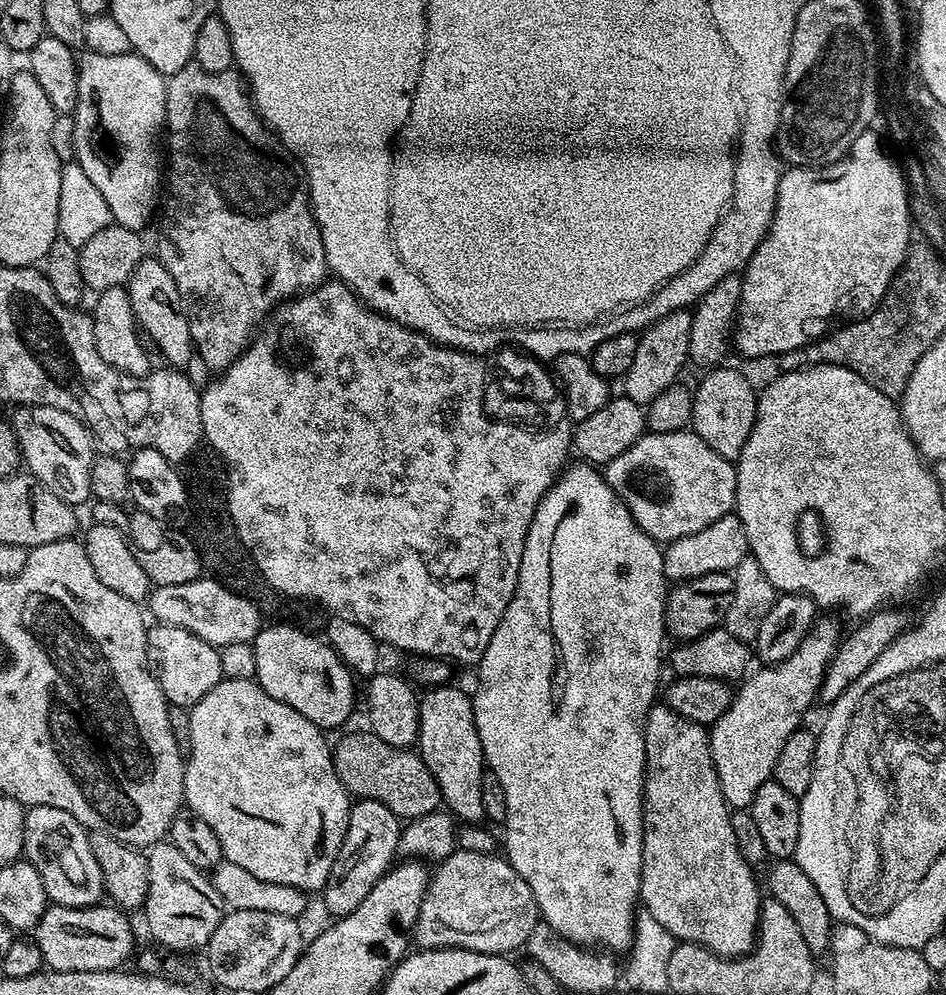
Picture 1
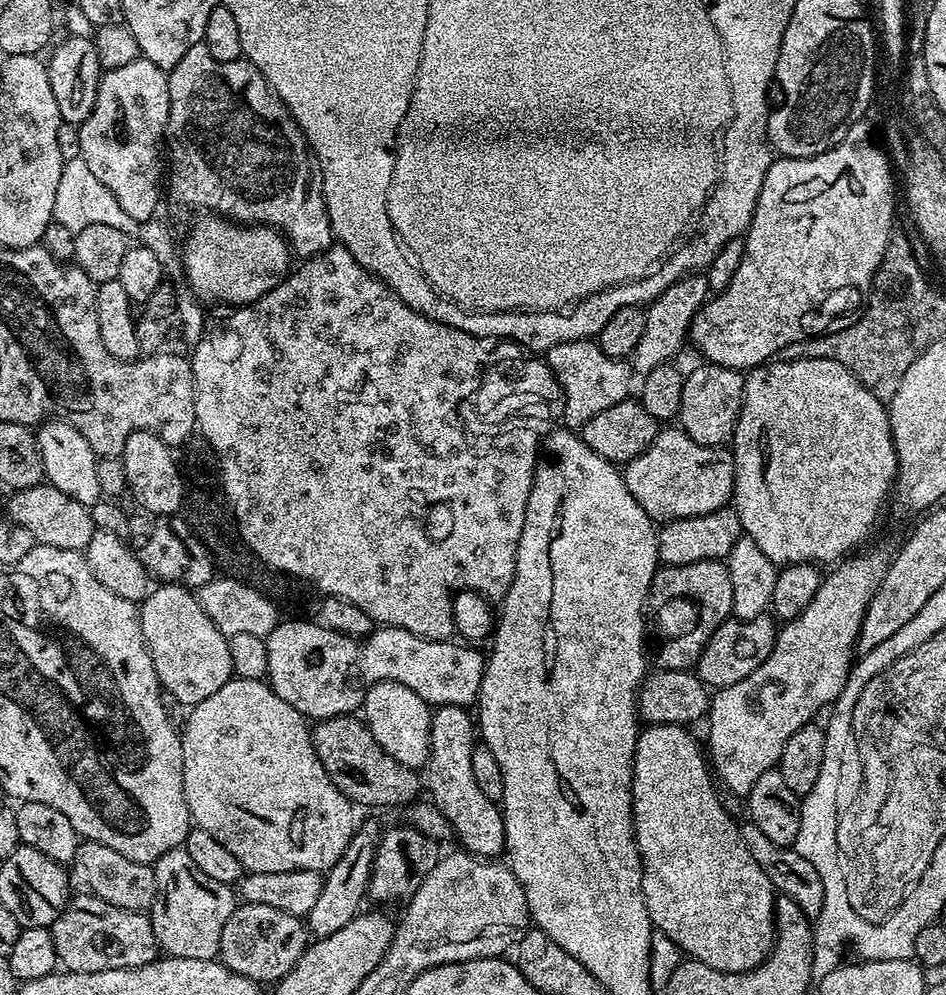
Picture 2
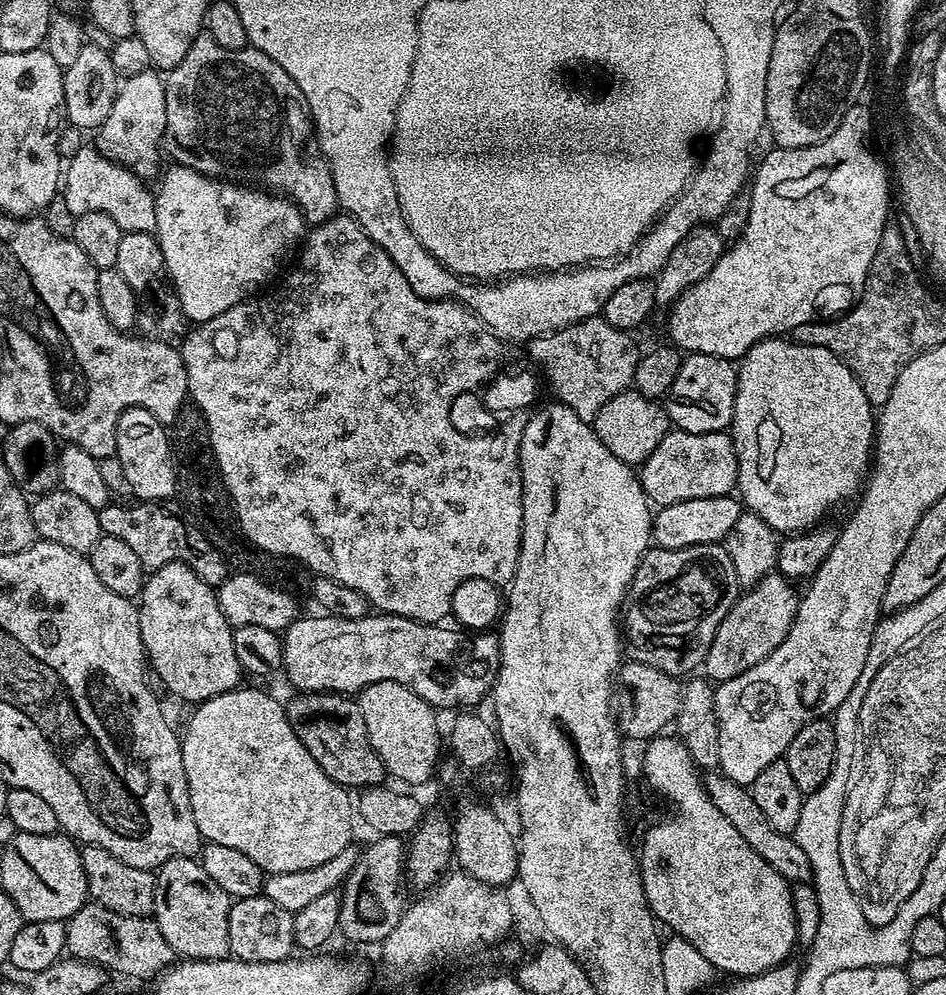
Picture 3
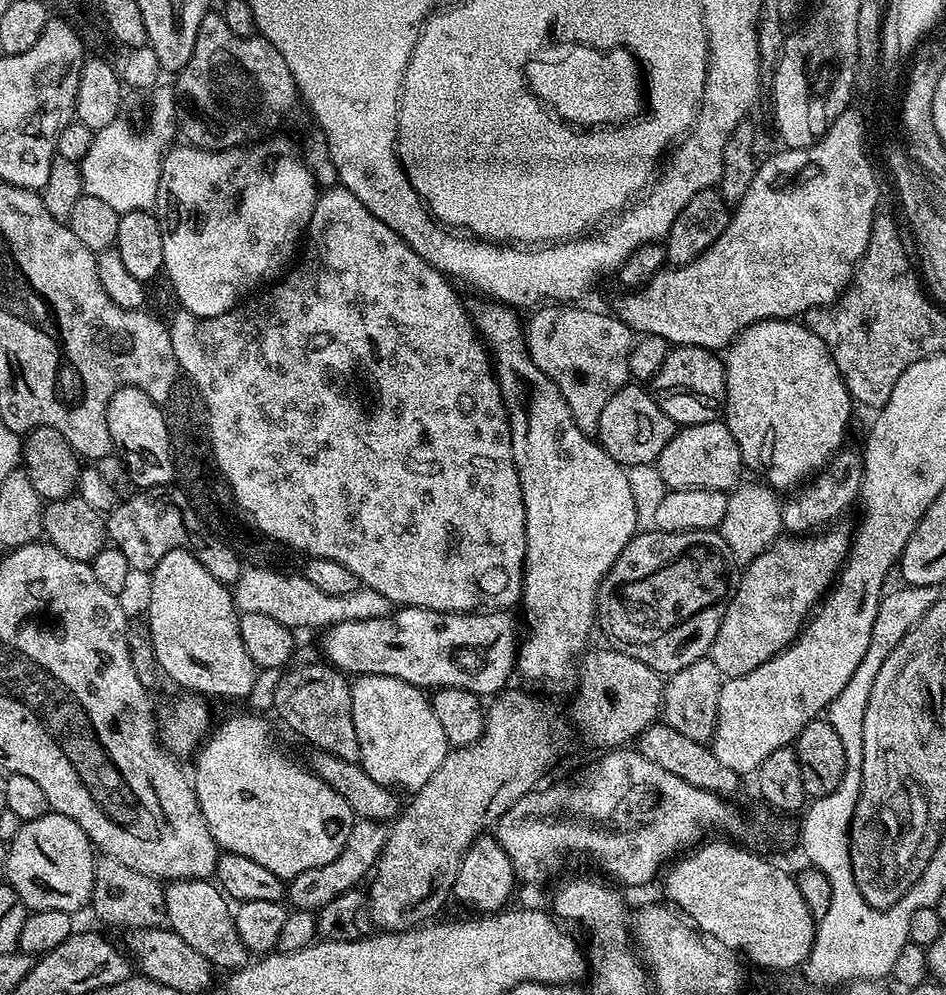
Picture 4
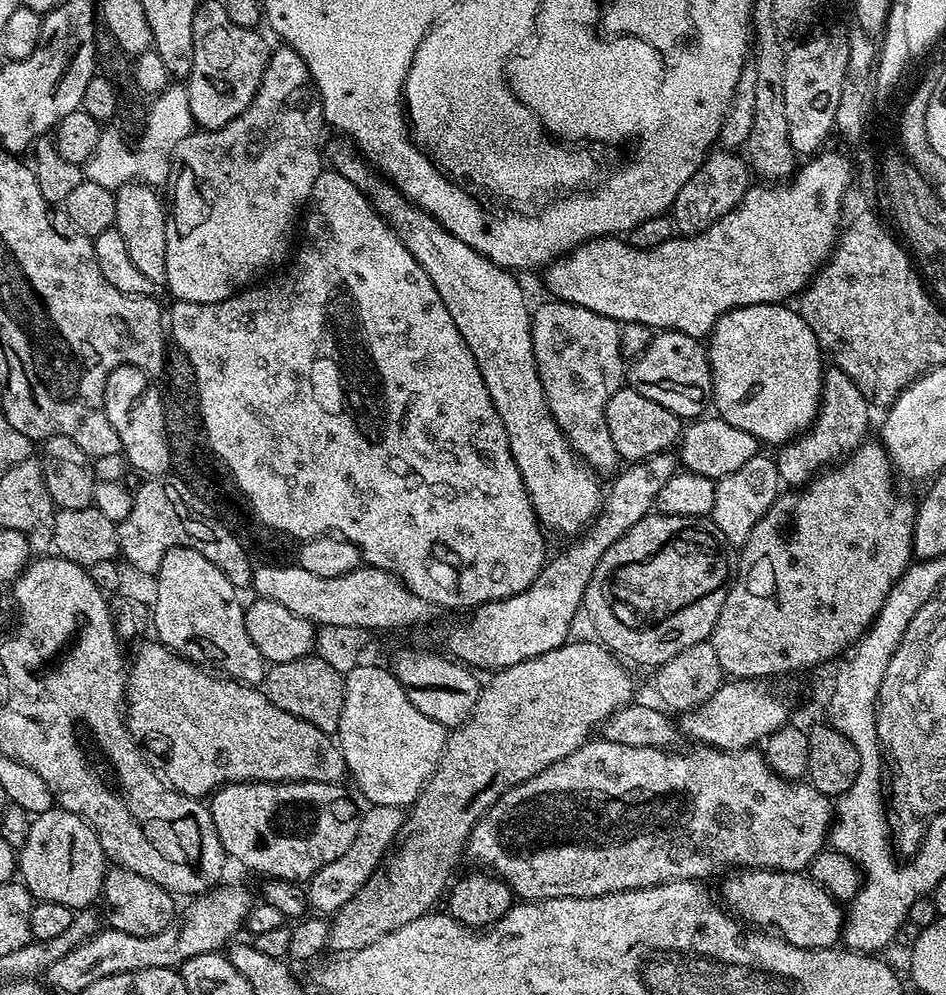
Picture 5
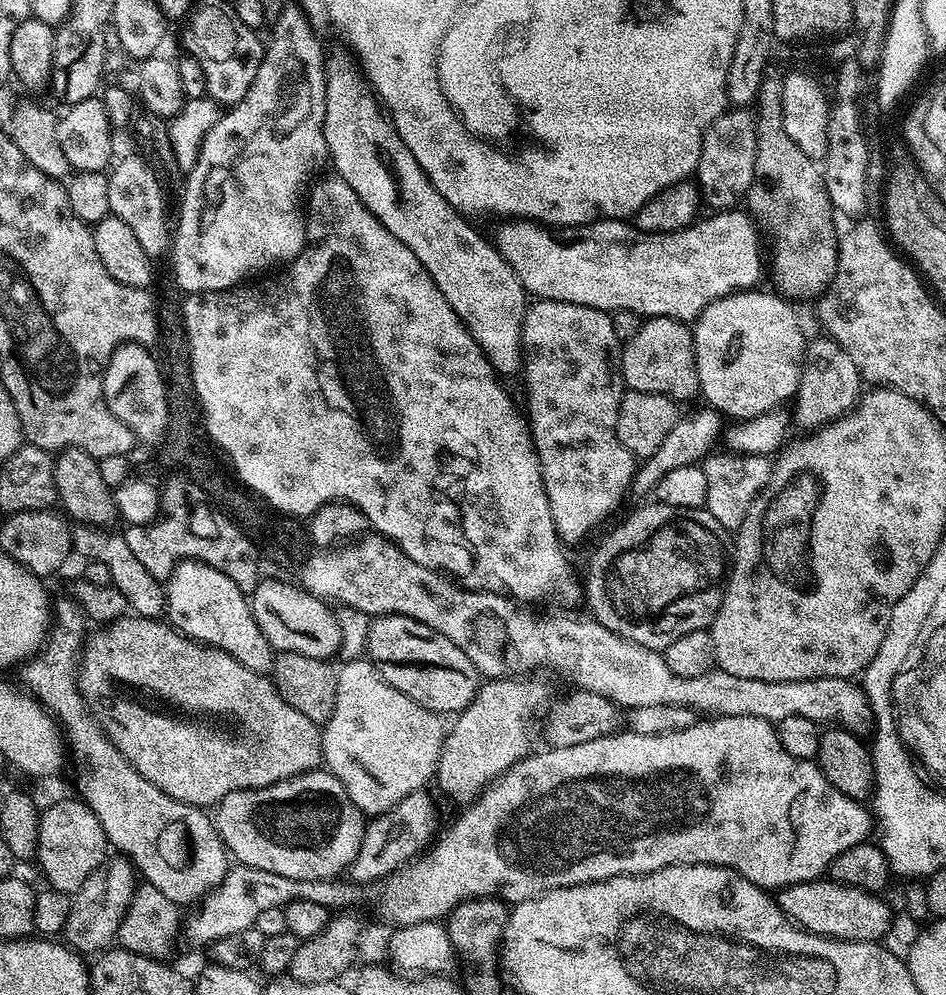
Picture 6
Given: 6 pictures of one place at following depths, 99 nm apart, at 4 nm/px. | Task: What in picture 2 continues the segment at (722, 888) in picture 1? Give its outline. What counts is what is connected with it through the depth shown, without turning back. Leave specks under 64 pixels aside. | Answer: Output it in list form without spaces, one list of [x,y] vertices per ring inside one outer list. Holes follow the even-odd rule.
[[[648,724],[636,737],[636,753],[632,763],[632,824],[636,828],[636,845],[640,851],[642,894],[646,902],[646,910],[652,919],[653,929],[668,935],[680,947],[680,951],[691,959],[701,960],[716,972],[749,972],[751,968],[757,968],[772,950],[776,938],[776,897],[778,893],[772,887],[770,878],[766,878],[762,866],[754,862],[754,854],[750,854],[740,833],[741,825],[727,813],[722,803],[718,802],[717,785],[714,783],[705,749],[701,745],[699,748],[695,738],[688,732],[691,731],[682,724]]]

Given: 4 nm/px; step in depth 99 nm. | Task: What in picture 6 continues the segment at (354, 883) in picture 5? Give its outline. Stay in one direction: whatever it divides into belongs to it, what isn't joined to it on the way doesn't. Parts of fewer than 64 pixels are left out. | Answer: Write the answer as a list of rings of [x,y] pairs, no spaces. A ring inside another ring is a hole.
[[[421,790],[402,798],[389,812],[371,817],[365,823],[362,846],[350,869],[350,876],[357,884],[371,884],[396,872],[405,864],[416,859],[433,843],[437,835],[436,804],[432,801],[431,791]]]

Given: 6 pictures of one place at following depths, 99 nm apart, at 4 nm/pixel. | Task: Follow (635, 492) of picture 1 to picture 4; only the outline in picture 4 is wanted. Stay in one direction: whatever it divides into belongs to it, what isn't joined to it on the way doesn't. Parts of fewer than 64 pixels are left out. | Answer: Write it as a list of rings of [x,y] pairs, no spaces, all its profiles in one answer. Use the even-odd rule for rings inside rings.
[[[717,418],[705,424],[690,424],[681,427],[672,435],[672,440],[666,442],[660,457],[656,459],[654,471],[660,475],[660,480],[668,490],[722,490],[728,492],[741,483],[740,472],[745,471],[744,459],[738,450],[738,442],[734,442],[734,434],[730,434],[728,425],[723,419]]]

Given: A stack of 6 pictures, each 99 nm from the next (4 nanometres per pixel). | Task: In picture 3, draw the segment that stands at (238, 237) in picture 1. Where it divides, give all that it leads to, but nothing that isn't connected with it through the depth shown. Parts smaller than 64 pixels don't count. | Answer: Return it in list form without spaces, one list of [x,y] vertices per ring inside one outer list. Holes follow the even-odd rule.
[[[204,30],[186,50],[186,58],[178,66],[167,69],[164,76],[166,94],[167,135],[180,151],[179,167],[198,170],[217,180],[243,182],[267,190],[278,196],[286,196],[300,207],[304,219],[315,226],[337,215],[340,203],[334,190],[334,178],[328,159],[320,152],[316,142],[312,114],[308,103],[298,90],[298,82],[266,54],[251,46],[242,50],[226,50],[218,46],[212,35]]]

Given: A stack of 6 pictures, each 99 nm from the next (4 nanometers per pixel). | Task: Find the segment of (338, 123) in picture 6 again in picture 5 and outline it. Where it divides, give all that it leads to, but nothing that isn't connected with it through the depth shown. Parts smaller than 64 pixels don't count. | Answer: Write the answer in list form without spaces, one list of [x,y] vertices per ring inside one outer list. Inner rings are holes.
[[[344,156],[334,164],[335,171],[343,174],[350,182],[354,182],[367,193],[376,213],[395,230],[397,238],[404,243],[406,250],[414,254],[418,266],[426,270],[426,278],[434,282],[434,290],[438,290],[438,298],[446,302],[446,310],[450,310],[450,318],[454,318],[454,326],[458,326],[458,334],[462,334],[466,346],[470,346],[470,354],[474,354],[474,362],[478,362],[478,370],[486,382],[486,390],[494,402],[494,410],[498,410],[498,418],[502,418],[502,426],[508,435],[512,457],[522,474],[524,485],[528,488],[541,525],[549,533],[561,532],[562,535],[568,536],[567,538],[583,533],[586,526],[590,525],[597,513],[601,511],[602,490],[600,492],[599,486],[596,485],[597,477],[572,451],[568,439],[564,437],[548,409],[540,375],[536,373],[536,359],[532,345],[532,318],[530,307],[528,308],[527,302],[524,301],[523,286],[512,277],[515,275],[509,269],[499,268],[493,260],[486,258],[466,242],[462,242],[462,238],[450,234],[419,204],[412,203],[396,191],[391,183],[383,179],[375,180],[372,177],[373,169],[363,159],[360,160],[355,160],[352,156]]]

